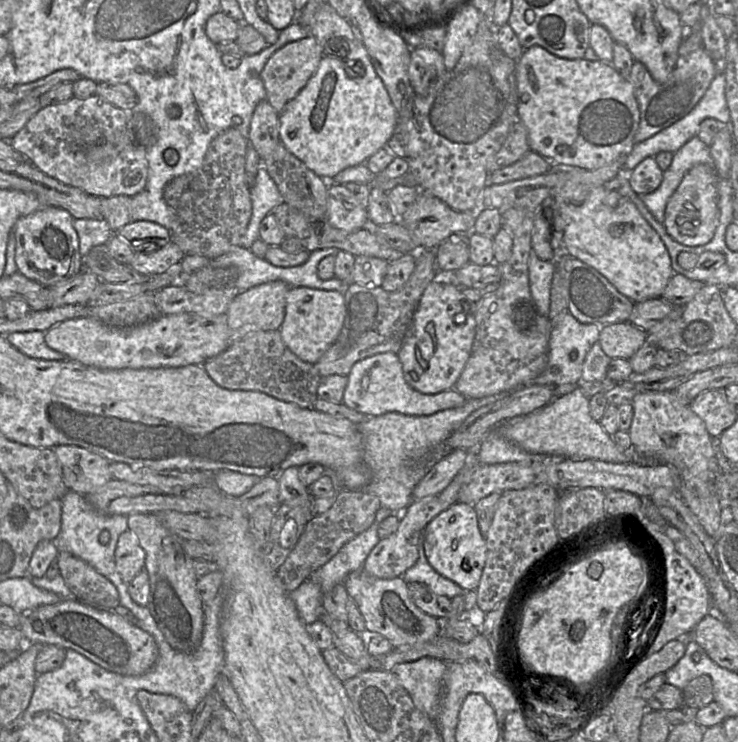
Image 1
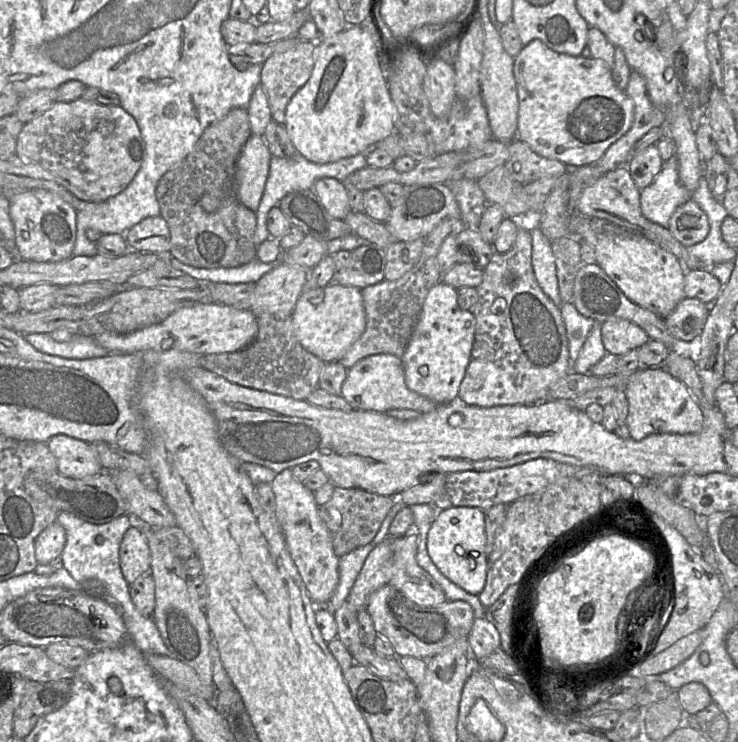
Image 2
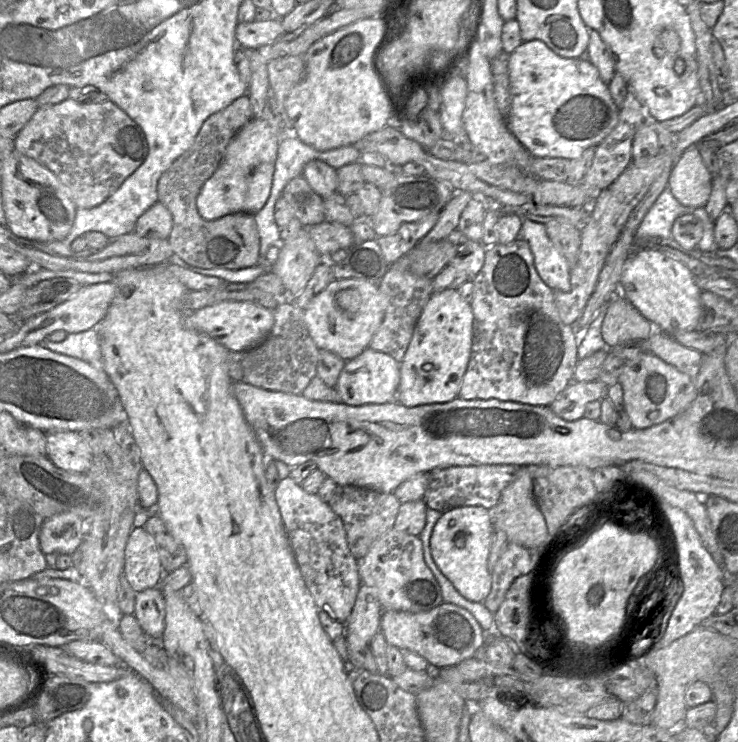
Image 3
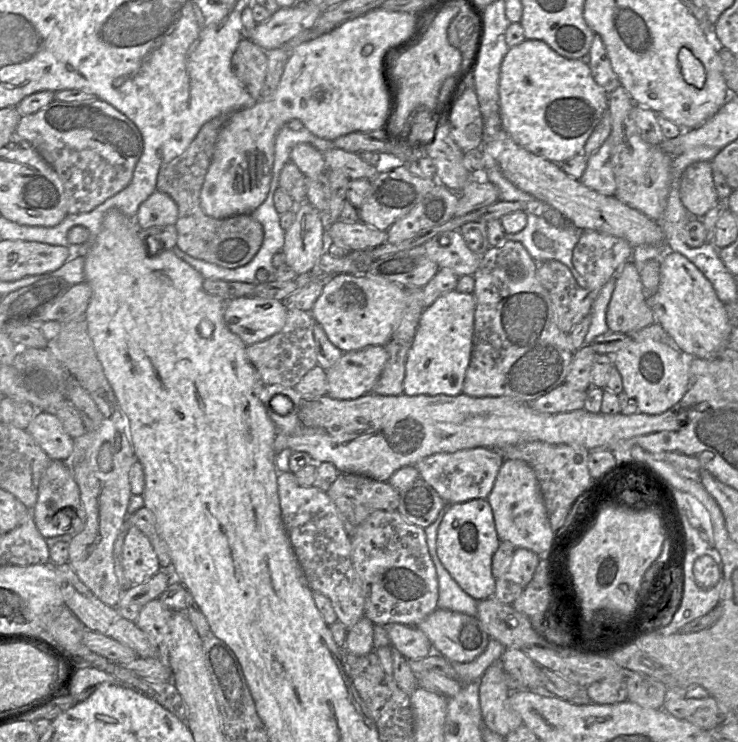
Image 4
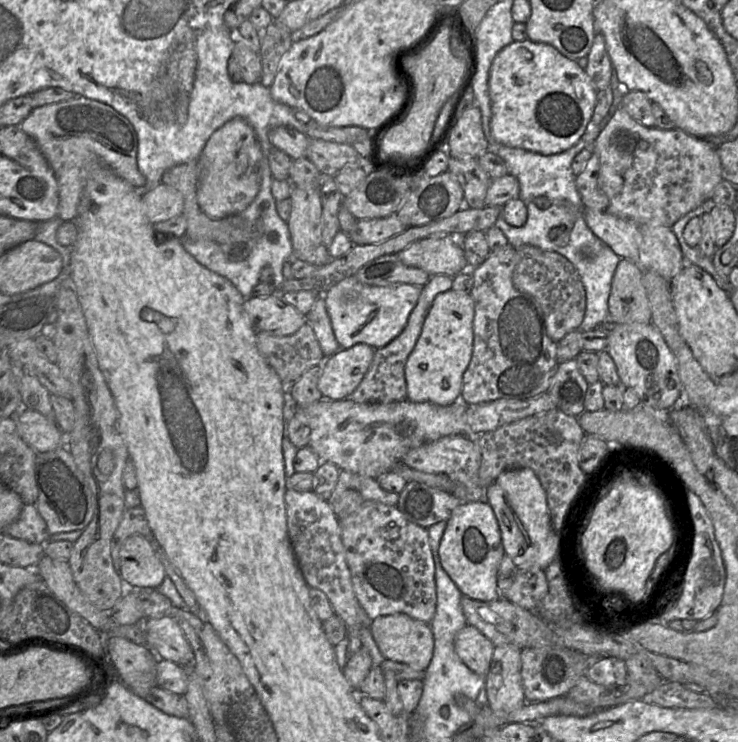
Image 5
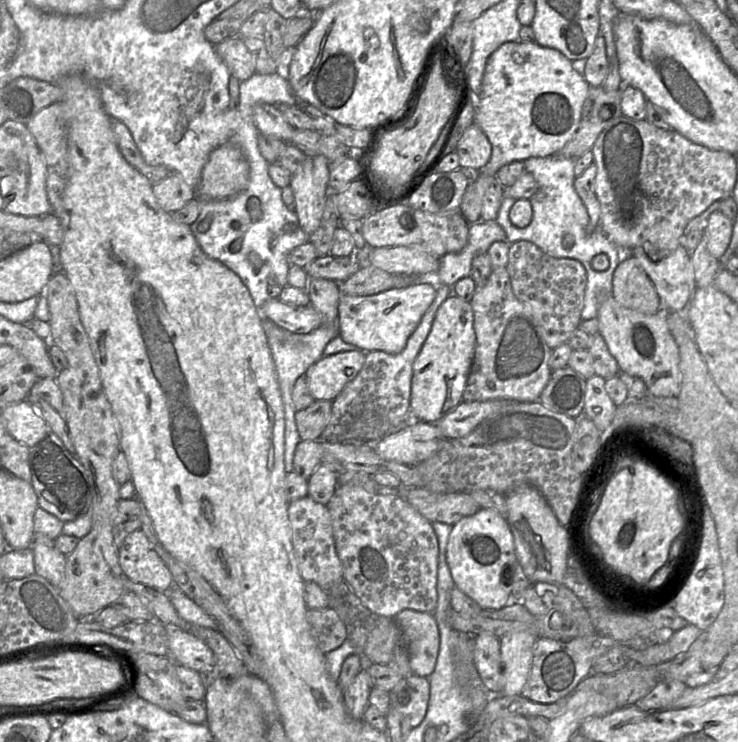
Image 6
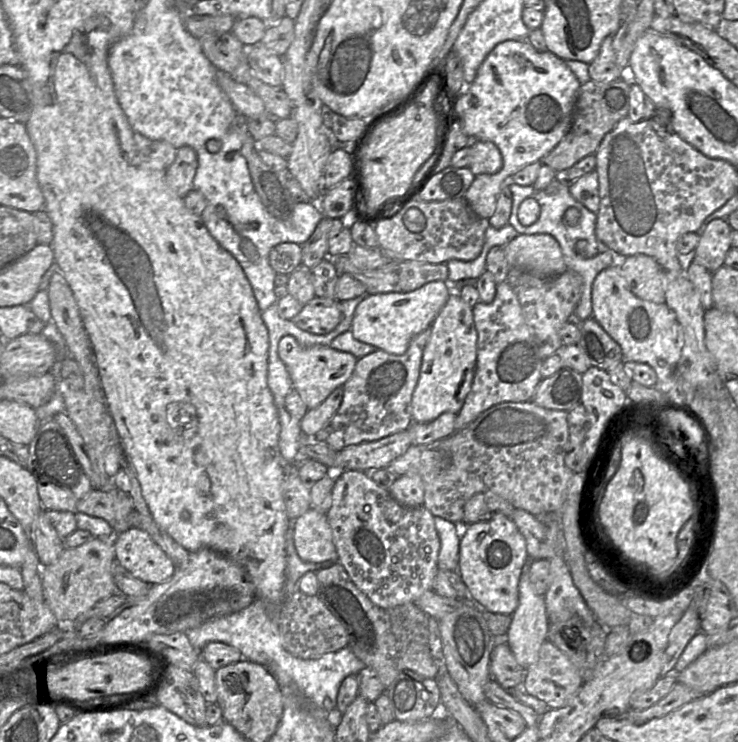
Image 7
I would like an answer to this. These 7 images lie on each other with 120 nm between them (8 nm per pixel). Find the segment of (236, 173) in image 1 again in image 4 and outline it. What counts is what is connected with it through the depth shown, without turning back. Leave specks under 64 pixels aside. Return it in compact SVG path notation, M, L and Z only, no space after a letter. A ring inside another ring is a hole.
M225 113L206 122L183 153L160 167L156 187L156 190L169 195L177 204L176 245L196 259L229 269L248 264L259 251L264 238L262 225L251 214L212 218L204 213L200 205L200 192L216 141L231 115L232 113Z

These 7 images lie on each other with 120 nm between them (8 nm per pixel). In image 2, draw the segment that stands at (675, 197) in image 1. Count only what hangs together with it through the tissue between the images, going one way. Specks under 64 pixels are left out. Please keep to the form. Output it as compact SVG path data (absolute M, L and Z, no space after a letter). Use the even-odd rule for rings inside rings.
M690 198L675 209L668 230L678 242L688 247L702 242L709 233L710 225L706 213Z

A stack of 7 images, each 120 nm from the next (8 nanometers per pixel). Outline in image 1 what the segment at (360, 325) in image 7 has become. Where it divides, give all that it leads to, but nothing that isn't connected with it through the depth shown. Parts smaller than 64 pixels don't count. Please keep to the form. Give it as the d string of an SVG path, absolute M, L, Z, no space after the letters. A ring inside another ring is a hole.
M290 287L286 295L285 316L279 328L286 347L302 361L315 364L339 336L346 316L341 291L310 287Z

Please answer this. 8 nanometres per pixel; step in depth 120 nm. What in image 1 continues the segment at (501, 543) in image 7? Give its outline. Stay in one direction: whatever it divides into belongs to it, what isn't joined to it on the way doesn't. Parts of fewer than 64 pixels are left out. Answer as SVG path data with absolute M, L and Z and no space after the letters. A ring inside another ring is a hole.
M456 502L435 516L424 529L424 551L436 572L466 591L476 590L487 558L487 545L474 506Z

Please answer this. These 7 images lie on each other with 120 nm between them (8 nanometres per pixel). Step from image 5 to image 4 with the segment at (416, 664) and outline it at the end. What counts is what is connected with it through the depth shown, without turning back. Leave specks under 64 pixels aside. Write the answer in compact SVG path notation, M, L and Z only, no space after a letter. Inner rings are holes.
M390 623L383 627L389 637L390 646L395 647L407 660L419 660L428 656L440 655L417 626Z

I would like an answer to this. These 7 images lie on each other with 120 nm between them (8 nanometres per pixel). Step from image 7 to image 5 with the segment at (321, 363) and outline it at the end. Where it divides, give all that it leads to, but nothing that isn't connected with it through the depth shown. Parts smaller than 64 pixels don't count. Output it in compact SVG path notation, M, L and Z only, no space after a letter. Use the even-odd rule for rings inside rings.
M356 344L325 358L318 389L323 400L340 401L348 398L359 386L373 361L375 349Z

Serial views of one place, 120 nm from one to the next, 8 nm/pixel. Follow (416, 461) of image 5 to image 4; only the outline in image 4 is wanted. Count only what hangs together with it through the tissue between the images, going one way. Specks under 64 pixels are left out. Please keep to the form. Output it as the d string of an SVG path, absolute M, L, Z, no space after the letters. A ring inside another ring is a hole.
M473 448L454 453L434 454L414 466L419 471L420 478L429 484L447 505L453 505L487 499L503 463L504 459L499 450Z

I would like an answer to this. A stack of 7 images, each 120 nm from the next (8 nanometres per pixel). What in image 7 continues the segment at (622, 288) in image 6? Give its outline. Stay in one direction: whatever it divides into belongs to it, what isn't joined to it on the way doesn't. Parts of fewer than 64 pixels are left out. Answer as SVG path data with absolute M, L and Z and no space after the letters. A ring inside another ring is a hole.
M645 254L626 256L621 275L636 297L656 304L665 303L667 273L652 257Z

